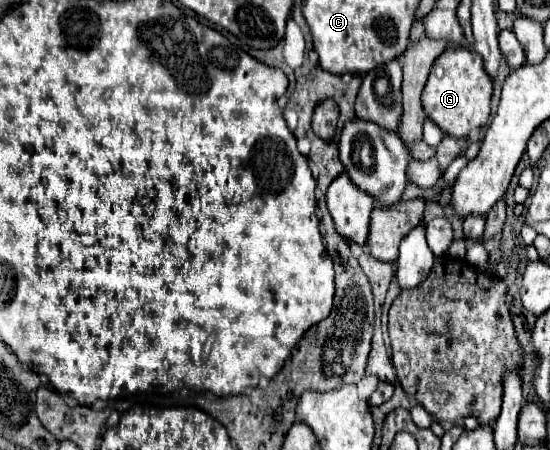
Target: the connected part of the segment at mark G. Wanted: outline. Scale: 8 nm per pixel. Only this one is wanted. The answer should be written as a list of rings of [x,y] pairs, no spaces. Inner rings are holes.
[[[448,46],[434,62],[432,72],[428,76],[422,104],[426,116],[436,120],[442,132],[464,138],[476,134],[490,116],[490,98],[492,98],[492,80],[488,80],[488,72],[484,72],[484,62],[470,48]]]

